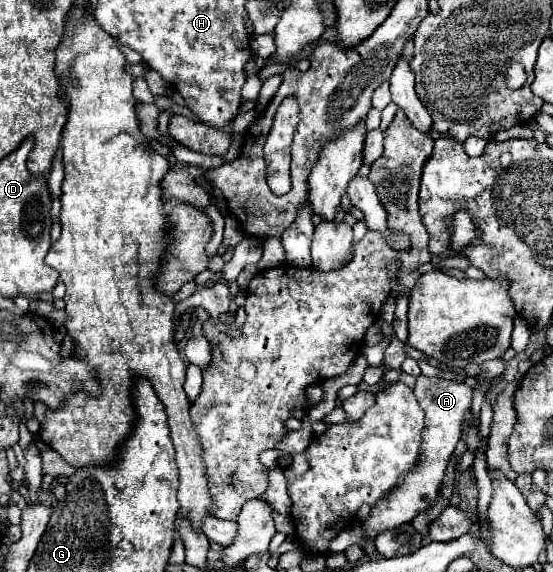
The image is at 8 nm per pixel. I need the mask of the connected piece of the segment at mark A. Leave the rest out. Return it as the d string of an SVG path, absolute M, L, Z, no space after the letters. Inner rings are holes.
M419 375L413 387L413 393L419 401L419 405L425 411L425 429L423 429L423 441L421 441L421 455L419 455L419 463L413 471L409 471L401 483L397 485L397 489L383 499L381 503L377 503L371 509L371 515L367 521L363 521L363 529L367 537L379 535L387 529L395 529L403 523L409 523L417 513L425 511L427 507L431 507L435 503L435 497L439 493L439 485L443 481L449 457L455 451L455 445L461 437L461 427L463 427L463 417L471 407L471 397L473 391L471 387L467 387L461 381L449 381L443 377L425 377Z

